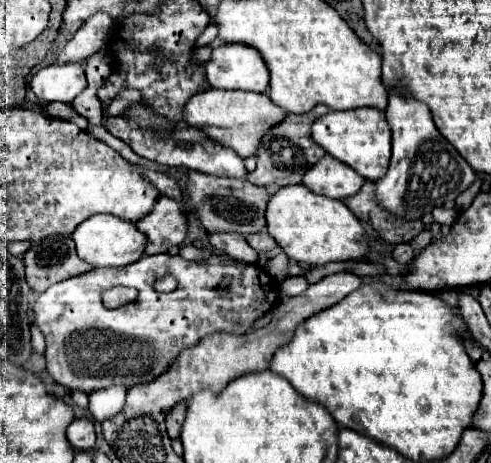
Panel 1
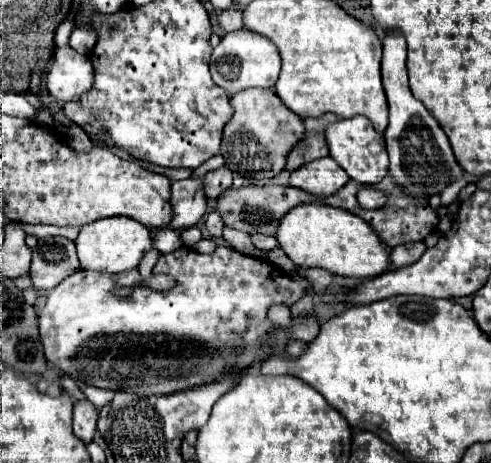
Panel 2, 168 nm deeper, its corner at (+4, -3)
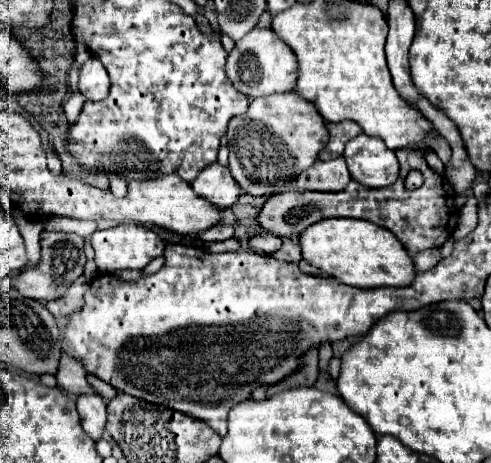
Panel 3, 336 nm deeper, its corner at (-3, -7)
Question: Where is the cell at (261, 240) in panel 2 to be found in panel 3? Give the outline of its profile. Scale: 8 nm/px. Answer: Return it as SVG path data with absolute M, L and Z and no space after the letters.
M260 230L260 234L250 240L250 248L256 252L264 252L264 254L274 254L276 250L280 250L280 246L282 246L282 240L264 230Z

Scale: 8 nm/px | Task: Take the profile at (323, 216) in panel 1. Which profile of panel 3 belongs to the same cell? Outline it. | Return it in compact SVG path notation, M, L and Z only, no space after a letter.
M330 218L308 226L300 234L302 258L320 268L324 274L356 288L378 288L378 286L408 286L416 274L412 258L398 242L398 238L380 228L378 224L352 220L352 218Z

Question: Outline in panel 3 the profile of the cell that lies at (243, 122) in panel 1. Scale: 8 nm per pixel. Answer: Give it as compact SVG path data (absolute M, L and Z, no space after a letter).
M296 92L270 94L250 102L244 116L236 116L228 126L230 172L238 186L248 194L264 194L266 182L294 180L318 160L318 152L328 142L324 118Z

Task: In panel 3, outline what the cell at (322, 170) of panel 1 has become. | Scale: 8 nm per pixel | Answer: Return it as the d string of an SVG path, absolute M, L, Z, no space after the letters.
M334 158L328 162L314 162L296 178L298 190L320 190L320 192L340 192L350 182L350 172L344 158Z

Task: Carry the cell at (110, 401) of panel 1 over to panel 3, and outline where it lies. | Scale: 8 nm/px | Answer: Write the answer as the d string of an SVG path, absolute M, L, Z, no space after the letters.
M88 376L88 384L106 400L106 402L110 402L114 396L116 396L116 390L112 388L112 386L108 386L106 382L102 382L102 380L96 380L96 376Z

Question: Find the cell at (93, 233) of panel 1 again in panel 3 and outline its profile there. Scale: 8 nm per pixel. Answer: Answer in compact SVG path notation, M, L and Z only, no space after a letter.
M130 222L130 224L118 224L114 228L106 228L106 230L96 230L92 234L92 248L94 248L94 262L98 272L116 274L118 270L124 270L124 268L142 270L144 266L148 266L156 256L164 252L164 240L150 228Z

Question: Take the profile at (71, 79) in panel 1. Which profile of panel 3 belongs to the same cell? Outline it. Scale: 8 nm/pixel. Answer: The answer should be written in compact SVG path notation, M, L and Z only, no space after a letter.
M90 58L78 76L78 90L86 100L104 100L110 90L108 72L98 58Z

